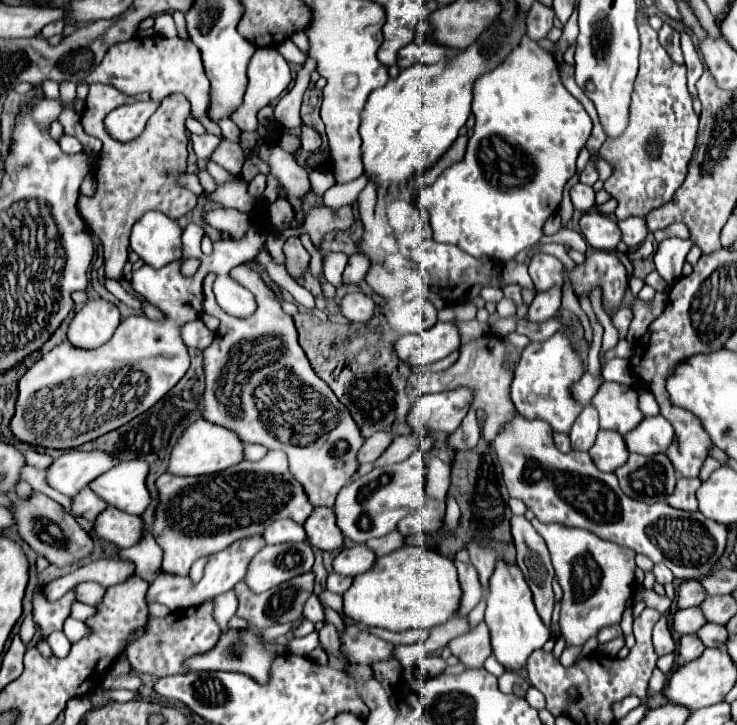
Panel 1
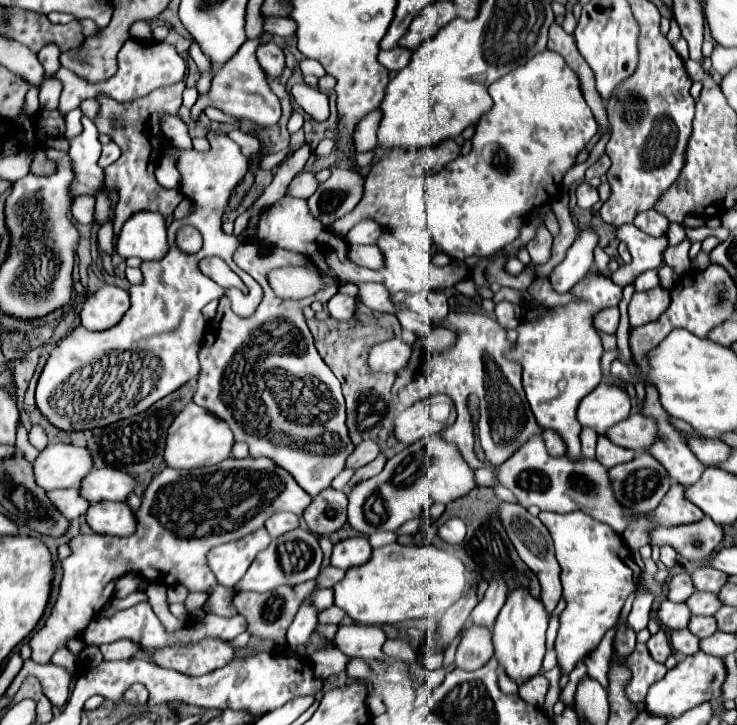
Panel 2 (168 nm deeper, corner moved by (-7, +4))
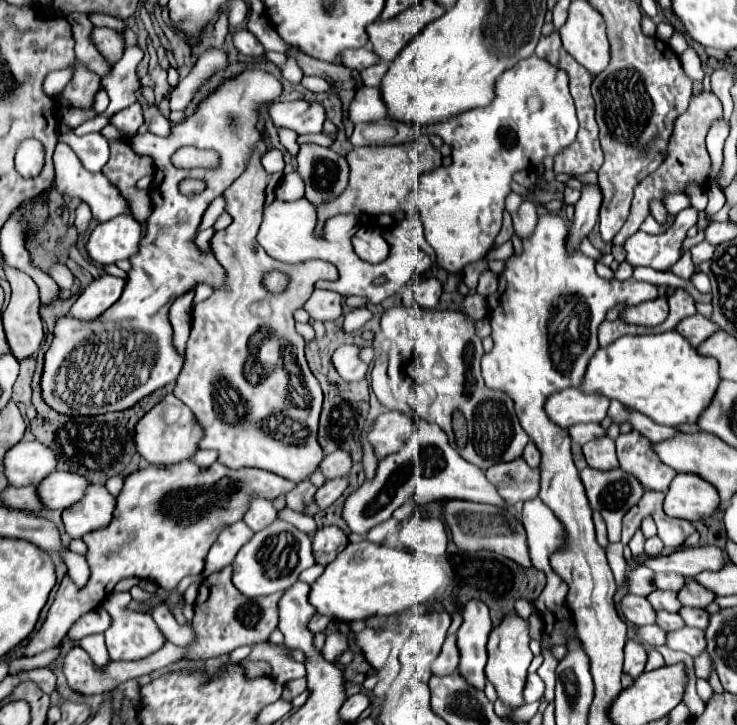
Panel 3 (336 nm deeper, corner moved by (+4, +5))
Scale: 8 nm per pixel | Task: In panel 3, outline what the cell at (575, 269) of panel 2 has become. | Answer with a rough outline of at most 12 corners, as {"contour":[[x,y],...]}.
{"contour":[[583,184],[575,204],[569,248],[597,224],[603,194],[599,184]]}

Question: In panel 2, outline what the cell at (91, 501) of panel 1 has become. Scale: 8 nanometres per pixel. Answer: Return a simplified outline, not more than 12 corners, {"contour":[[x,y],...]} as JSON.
{"contour":[[78,487],[50,491],[48,497],[68,519],[86,515],[90,501]]}

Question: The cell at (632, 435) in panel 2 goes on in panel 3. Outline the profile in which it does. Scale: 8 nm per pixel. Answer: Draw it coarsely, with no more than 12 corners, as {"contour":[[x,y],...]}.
{"contour":[[573,424],[567,432],[573,444],[605,436],[601,424]]}

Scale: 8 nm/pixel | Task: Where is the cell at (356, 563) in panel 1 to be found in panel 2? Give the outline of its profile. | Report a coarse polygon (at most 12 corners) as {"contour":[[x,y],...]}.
{"contour":[[366,537],[334,545],[332,567],[364,565],[372,555]]}

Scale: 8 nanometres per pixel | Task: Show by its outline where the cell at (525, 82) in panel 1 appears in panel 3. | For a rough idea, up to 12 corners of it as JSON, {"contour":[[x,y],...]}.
{"contour":[[531,56],[445,124],[355,124],[353,146],[435,134],[419,178],[437,264],[459,274],[501,230],[517,170],[577,136],[567,74]]}

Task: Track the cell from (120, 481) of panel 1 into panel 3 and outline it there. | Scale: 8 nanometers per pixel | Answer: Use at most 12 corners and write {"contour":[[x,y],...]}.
{"contour":[[51,472],[37,496],[45,508],[65,510],[83,498],[89,482]]}

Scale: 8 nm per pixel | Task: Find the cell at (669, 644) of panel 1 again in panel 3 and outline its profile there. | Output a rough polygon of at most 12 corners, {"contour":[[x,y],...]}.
{"contour":[[635,640],[625,644],[623,672],[637,678],[647,662],[645,648]]}

